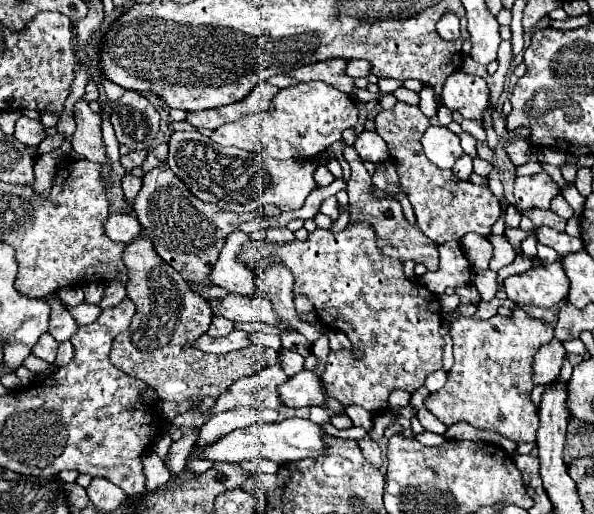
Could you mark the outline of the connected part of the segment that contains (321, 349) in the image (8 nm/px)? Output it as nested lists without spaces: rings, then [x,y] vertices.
[[[322,324],[322,336],[314,342],[314,354],[318,356],[318,366],[316,366],[316,372],[318,372],[318,376],[322,374],[322,370],[324,370],[324,360],[326,360],[326,356],[328,356],[328,352],[330,352],[330,346],[328,346],[328,336],[326,336],[326,326]]]

